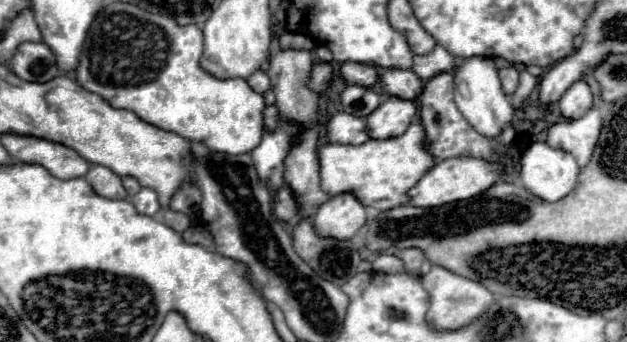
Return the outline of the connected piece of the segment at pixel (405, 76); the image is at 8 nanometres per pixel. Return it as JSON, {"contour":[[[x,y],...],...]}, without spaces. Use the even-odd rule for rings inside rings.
{"contour":[[[386,70],[380,74],[380,86],[386,96],[398,96],[404,100],[414,100],[422,92],[422,80],[412,70]]]}

